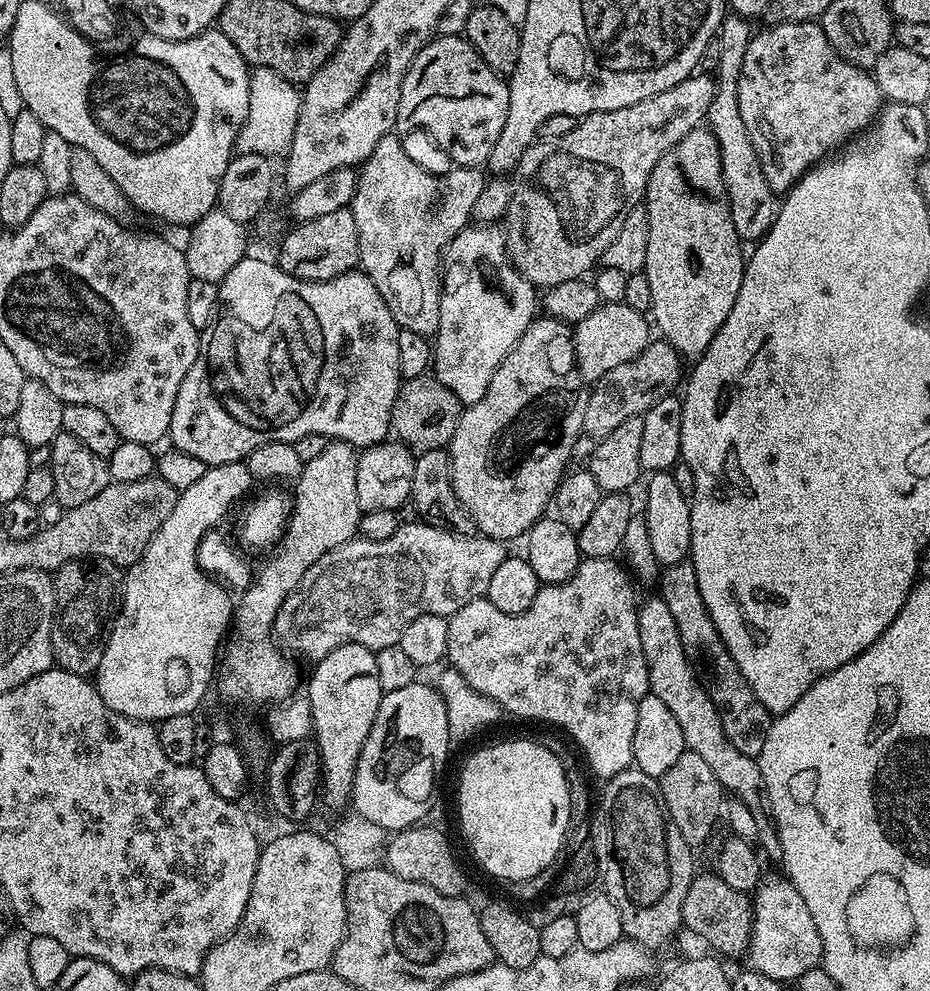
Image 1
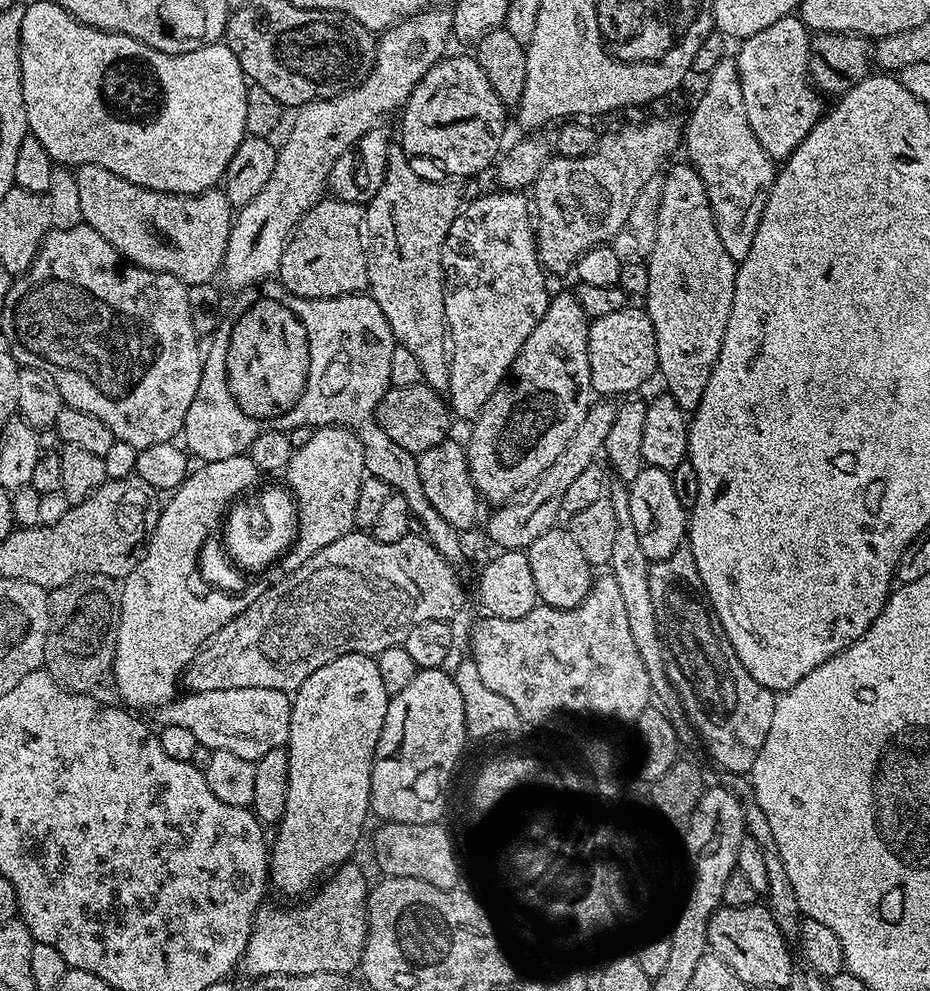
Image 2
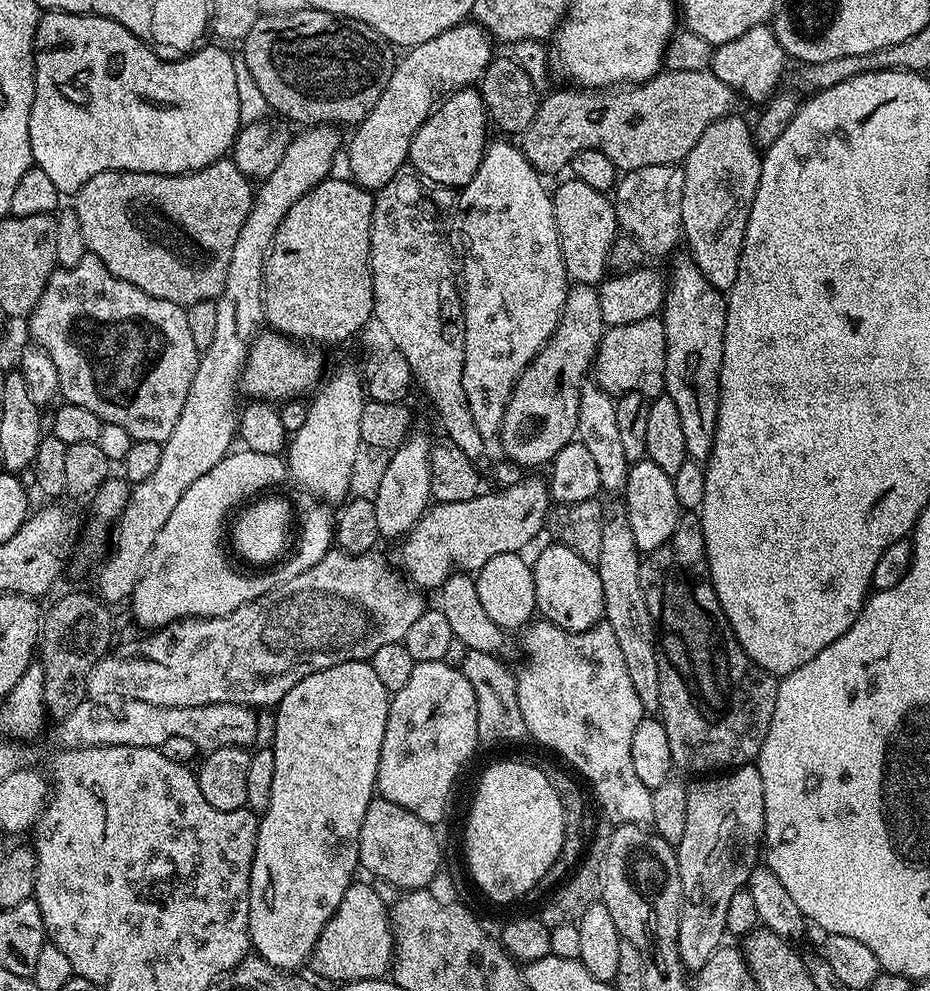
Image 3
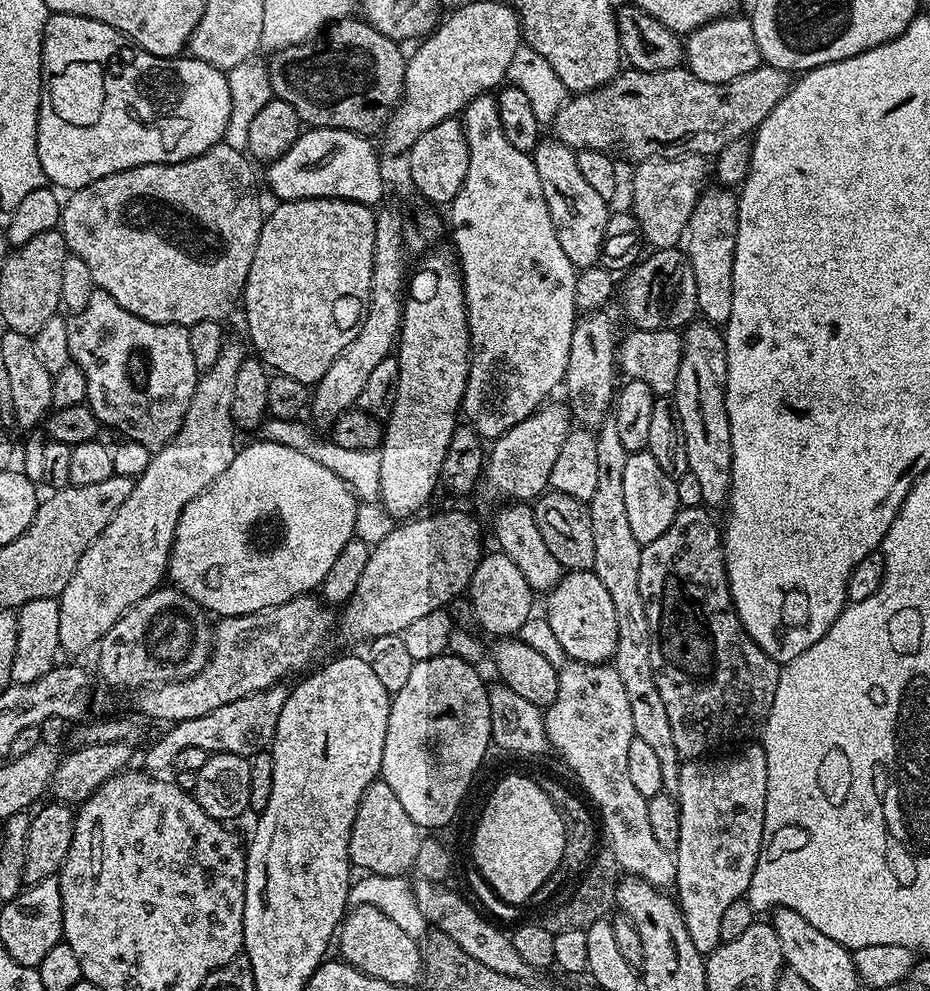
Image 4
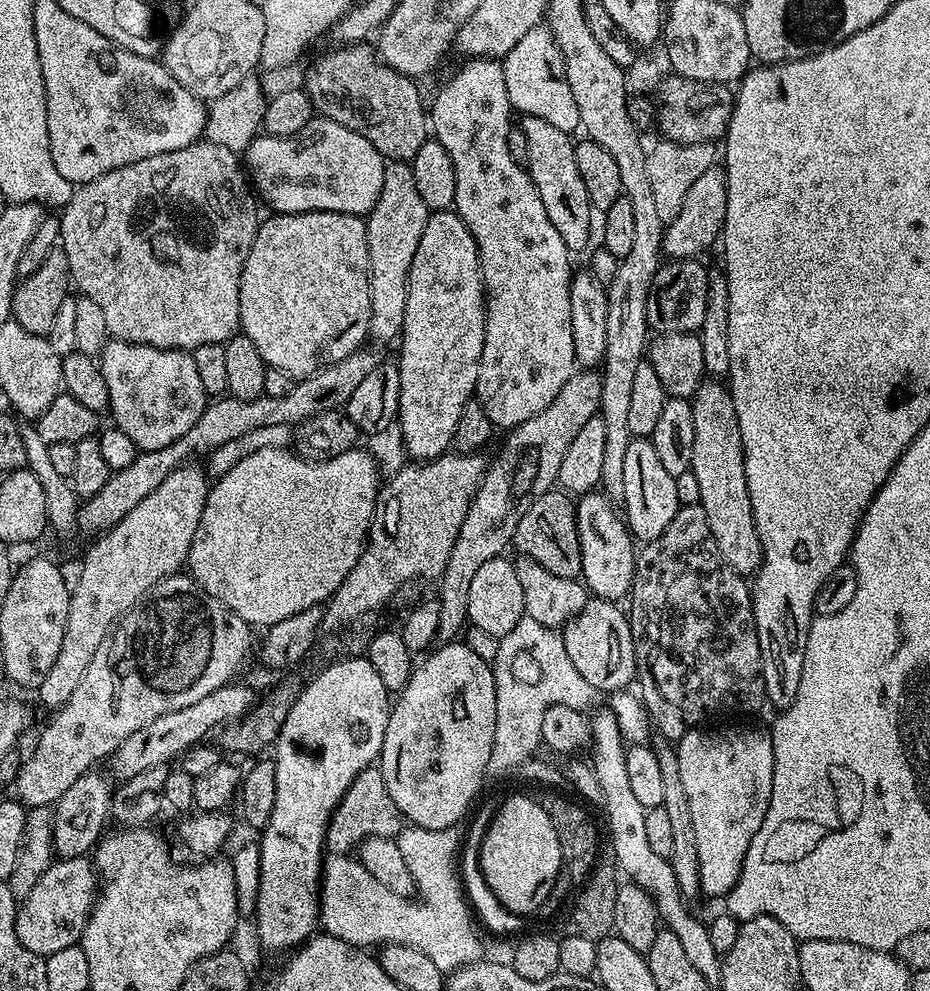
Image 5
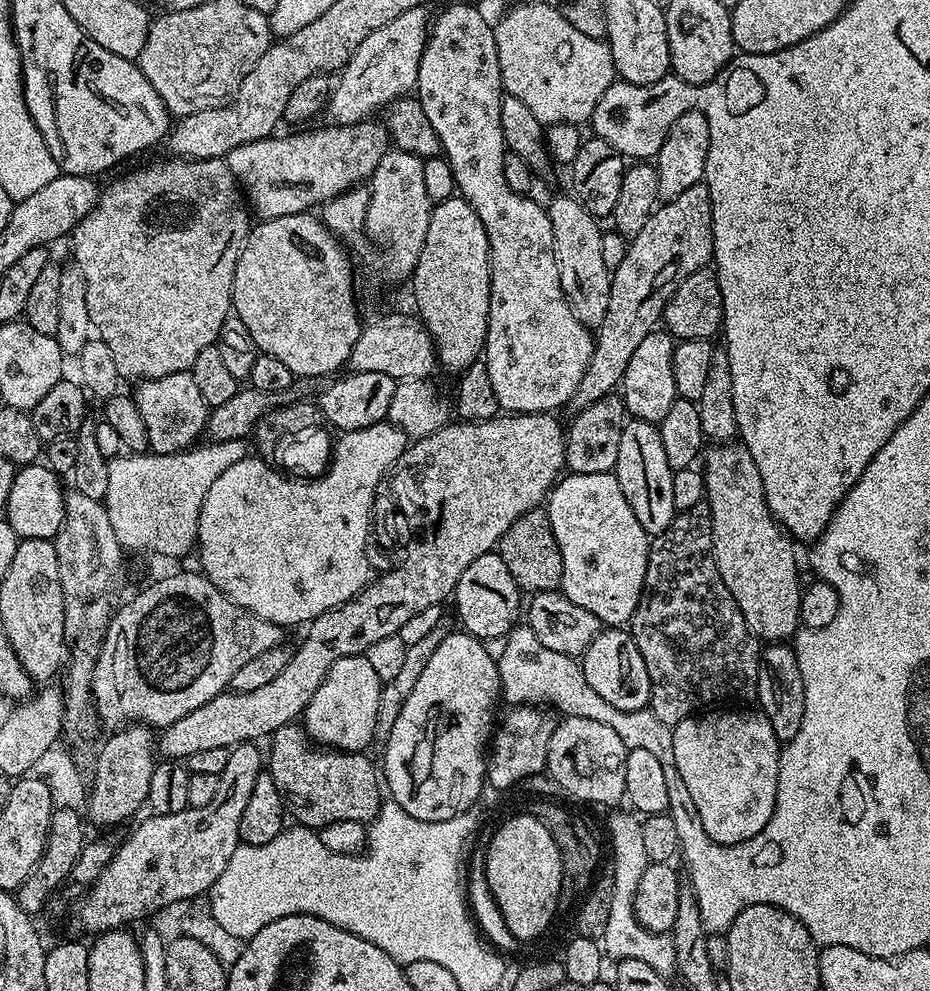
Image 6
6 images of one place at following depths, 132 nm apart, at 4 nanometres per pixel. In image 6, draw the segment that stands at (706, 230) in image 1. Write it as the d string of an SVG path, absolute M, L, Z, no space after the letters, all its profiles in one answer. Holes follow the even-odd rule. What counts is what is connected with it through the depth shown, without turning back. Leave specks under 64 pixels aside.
M720 442L709 447L702 456L704 495L712 515L712 552L716 555L718 574L726 582L726 590L738 602L746 626L761 642L788 642L795 637L800 622L800 568L796 565L796 548L793 537L774 518L766 502L766 490L762 486L762 474L739 442Z

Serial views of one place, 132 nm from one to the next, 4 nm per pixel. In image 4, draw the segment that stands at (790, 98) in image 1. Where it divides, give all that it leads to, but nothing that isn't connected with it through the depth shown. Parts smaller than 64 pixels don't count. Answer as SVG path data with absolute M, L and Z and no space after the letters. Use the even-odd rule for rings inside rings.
M729 14L706 22L702 27L687 33L684 45L684 59L688 71L702 82L725 84L742 74L750 74L761 67L758 42L754 42L754 26L747 15Z

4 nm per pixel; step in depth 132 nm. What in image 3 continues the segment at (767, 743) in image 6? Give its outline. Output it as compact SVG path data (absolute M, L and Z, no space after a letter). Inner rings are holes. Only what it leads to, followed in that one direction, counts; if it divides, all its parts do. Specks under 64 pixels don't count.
M755 763L733 768L711 778L700 778L697 784L688 784L686 798L686 831L680 843L675 845L678 858L678 874L682 878L684 902L680 905L678 922L678 954L682 966L695 974L710 962L710 954L722 947L726 940L726 909L730 897L745 887L750 874L758 866L762 856L764 838L764 799L762 798L762 774Z

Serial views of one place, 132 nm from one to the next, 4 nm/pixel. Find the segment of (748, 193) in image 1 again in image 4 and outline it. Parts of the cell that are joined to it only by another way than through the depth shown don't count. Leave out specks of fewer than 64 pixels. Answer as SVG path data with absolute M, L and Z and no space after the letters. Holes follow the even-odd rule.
M724 186L707 189L694 206L686 233L688 261L694 270L694 282L698 286L698 312L707 323L727 325L734 294L734 246L738 230L737 193Z

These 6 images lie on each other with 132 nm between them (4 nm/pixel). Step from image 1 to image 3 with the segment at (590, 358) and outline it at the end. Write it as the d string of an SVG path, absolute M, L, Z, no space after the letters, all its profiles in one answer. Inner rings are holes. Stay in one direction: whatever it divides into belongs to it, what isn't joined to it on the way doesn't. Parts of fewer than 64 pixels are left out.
M651 316L642 322L630 322L626 326L611 326L600 339L594 357L594 380L603 392L619 398L627 392L637 392L655 398L664 392L664 371L666 370L666 334L663 319Z

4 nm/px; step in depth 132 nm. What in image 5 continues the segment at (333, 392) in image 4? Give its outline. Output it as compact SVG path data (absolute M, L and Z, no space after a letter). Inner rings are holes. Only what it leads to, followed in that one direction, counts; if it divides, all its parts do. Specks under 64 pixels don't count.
M388 162L384 166L382 194L366 216L368 226L368 281L370 282L370 326L368 335L374 341L399 337L406 318L406 290L414 250L426 230L430 209L422 202L414 183L414 170L408 162Z

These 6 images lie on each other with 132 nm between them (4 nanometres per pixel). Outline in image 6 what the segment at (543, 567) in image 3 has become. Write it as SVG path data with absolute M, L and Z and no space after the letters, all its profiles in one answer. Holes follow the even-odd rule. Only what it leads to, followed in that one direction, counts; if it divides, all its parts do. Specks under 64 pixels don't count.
M605 627L583 652L582 665L591 689L598 694L598 698L610 702L610 706L627 712L649 707L652 698L650 674L631 631L623 627Z

